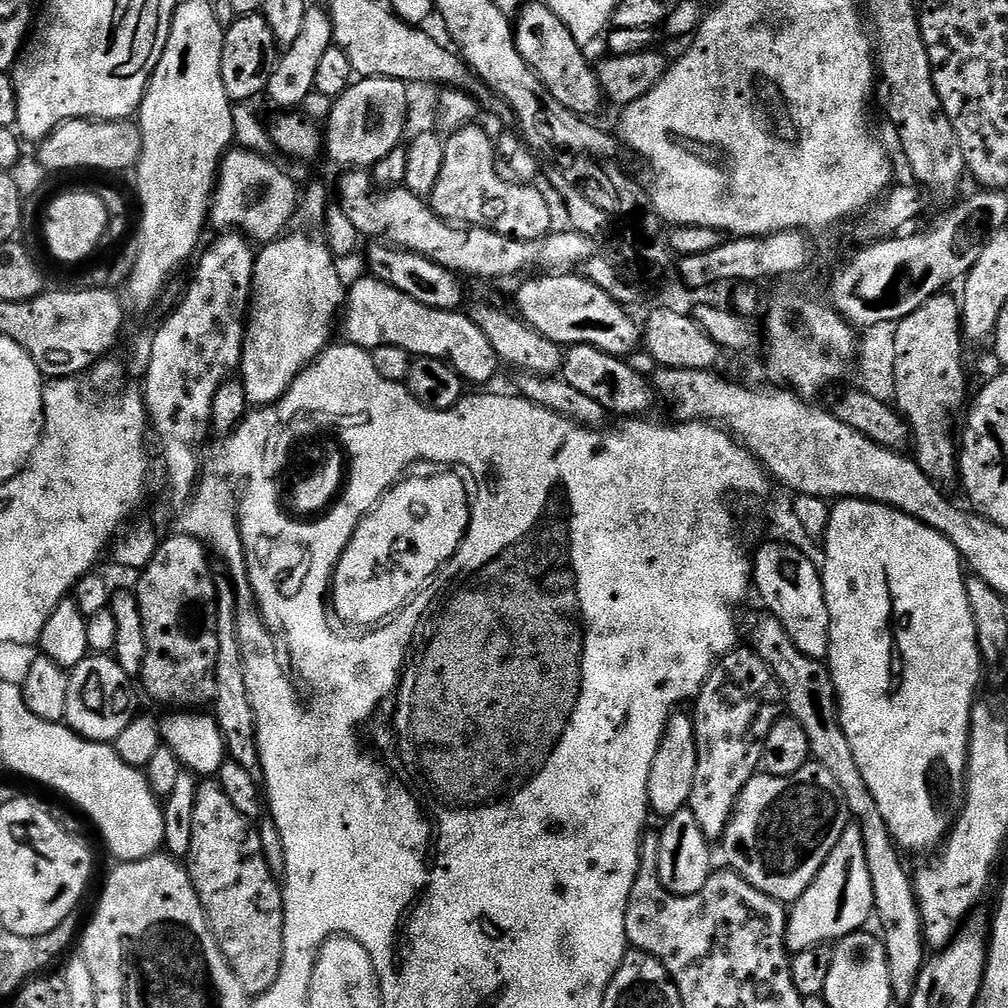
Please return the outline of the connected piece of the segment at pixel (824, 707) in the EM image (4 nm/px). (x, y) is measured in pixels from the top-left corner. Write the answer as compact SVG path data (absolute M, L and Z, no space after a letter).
M761 614L753 622L748 640L752 651L770 666L778 678L782 704L787 715L798 722L798 726L802 726L806 733L811 759L826 766L826 770L830 770L830 775L834 777L834 782L838 782L838 790L848 807L851 823L862 834L862 846L866 846L866 866L870 866L870 882L874 890L874 916L877 921L880 919L879 931L882 933L888 959L892 994L897 1001L907 1002L912 999L920 968L926 963L924 927L916 901L916 888L910 872L904 869L905 857L890 834L886 820L878 811L878 804L870 794L870 786L866 786L866 778L862 778L862 770L858 770L858 762L854 762L854 750L850 750L850 742L846 742L846 734L840 725L834 682L827 663L806 658L806 654L802 654L802 650L790 642L790 634L782 630L778 618L767 614Z

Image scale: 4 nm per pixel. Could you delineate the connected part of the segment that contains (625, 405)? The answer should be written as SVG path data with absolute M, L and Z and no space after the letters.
M573 344L564 352L562 379L570 382L574 390L594 398L598 406L616 418L640 418L652 408L654 389L647 375L643 376L636 368L628 365L627 359L612 356L594 346Z

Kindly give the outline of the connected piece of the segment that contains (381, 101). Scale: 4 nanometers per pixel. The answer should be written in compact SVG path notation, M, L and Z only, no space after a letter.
M365 77L357 79L341 96L335 97L332 111L329 112L326 121L328 132L326 128L326 135L322 140L330 163L337 164L340 170L368 170L379 160L386 158L386 154L401 147L405 139L404 129L407 126L406 85L403 80Z

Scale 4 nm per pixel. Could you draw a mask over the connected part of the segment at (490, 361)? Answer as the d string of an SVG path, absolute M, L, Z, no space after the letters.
M365 275L365 280L356 280L346 292L346 299L342 309L342 328L344 324L343 339L349 344L357 344L359 348L369 350L378 346L402 346L413 358L425 356L446 362L459 374L460 379L472 384L488 384L496 376L498 361L494 354L494 346L482 334L479 326L472 321L471 315L463 311L447 312L430 306L422 306L422 302L414 302L410 294L402 294L402 290L394 290L386 282L377 280L375 276Z

